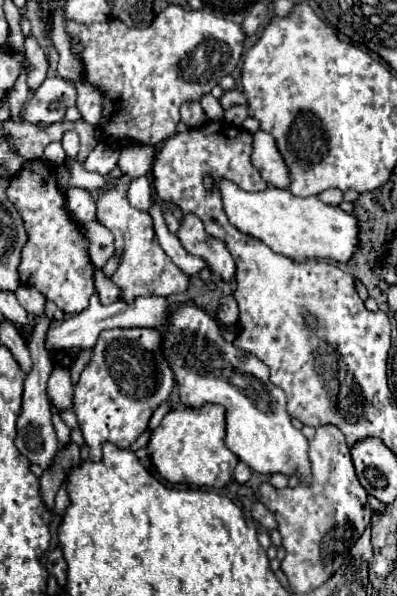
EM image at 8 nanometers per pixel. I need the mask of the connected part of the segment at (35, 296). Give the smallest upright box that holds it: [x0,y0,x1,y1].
[16,287,60,469]

